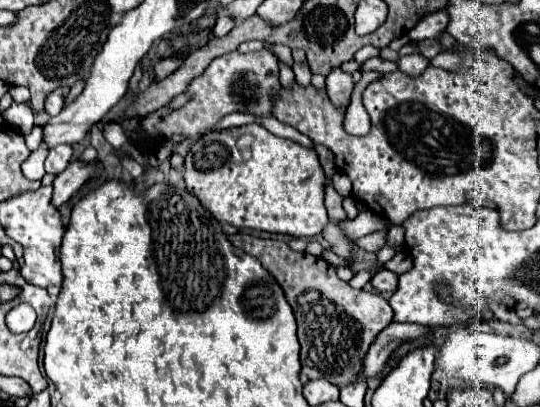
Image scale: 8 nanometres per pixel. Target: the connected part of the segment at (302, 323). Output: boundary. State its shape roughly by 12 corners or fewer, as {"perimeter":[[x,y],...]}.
{"perimeter":[[228,235],[298,323],[302,373],[344,387],[392,323],[378,293],[284,241]]}

